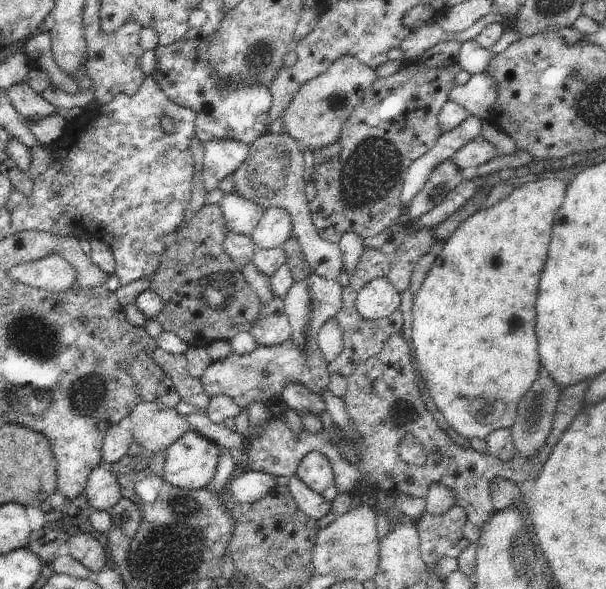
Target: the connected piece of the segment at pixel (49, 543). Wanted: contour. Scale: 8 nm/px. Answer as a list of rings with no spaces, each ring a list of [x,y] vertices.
[[[67,512],[67,516],[63,516],[59,522],[45,524],[43,530],[39,530],[35,534],[39,538],[31,539],[26,548],[37,553],[44,564],[51,564],[58,556],[59,547],[72,537],[81,534],[83,530],[85,530],[85,526],[77,524],[77,520],[73,522],[71,514]]]

